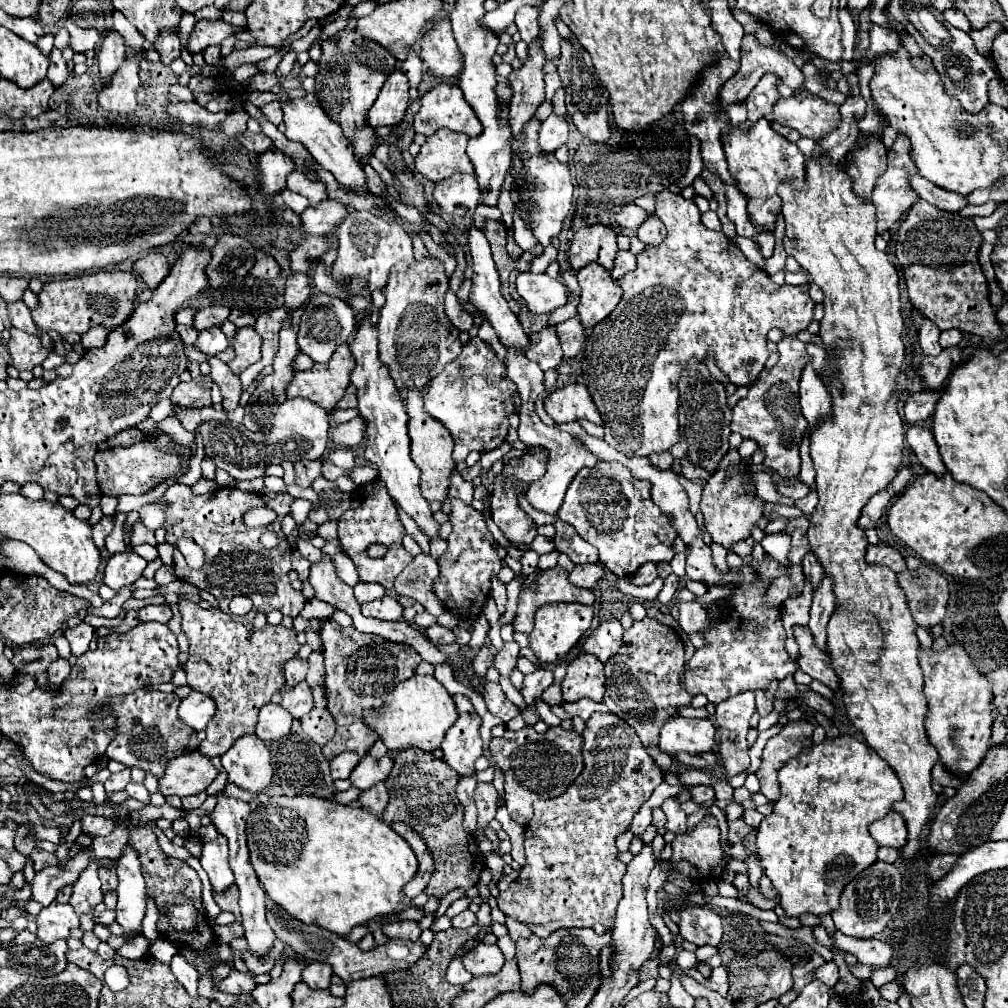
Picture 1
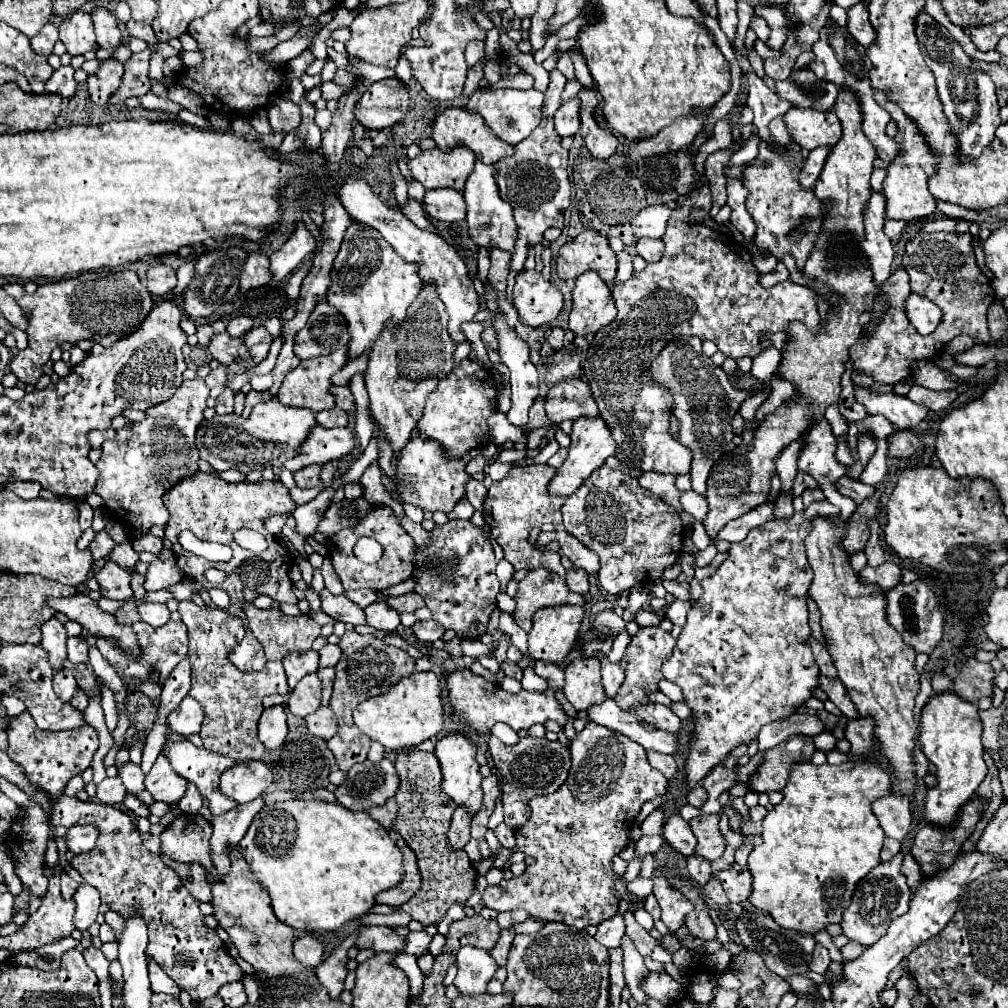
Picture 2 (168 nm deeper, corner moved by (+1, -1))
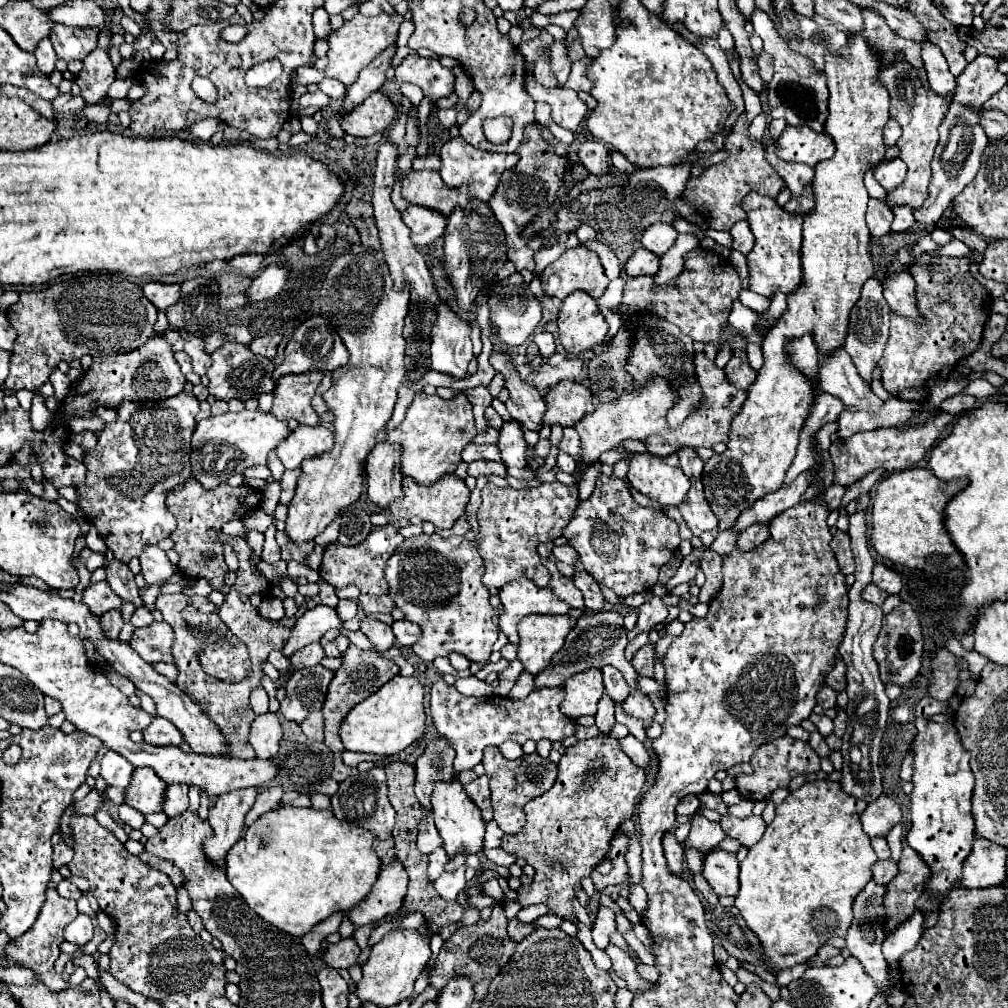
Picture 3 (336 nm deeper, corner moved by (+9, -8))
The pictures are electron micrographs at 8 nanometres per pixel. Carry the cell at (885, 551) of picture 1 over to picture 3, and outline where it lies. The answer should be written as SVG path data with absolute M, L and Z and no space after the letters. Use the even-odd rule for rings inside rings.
M867 585L865 589L863 589L863 593L861 593L861 597L865 599L865 601L869 601L869 603L873 603L873 605L883 605L883 601L887 599L887 593L883 593L877 585Z

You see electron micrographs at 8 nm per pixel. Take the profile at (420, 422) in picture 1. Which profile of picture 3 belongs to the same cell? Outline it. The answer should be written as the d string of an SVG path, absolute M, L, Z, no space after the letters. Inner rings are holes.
M445 475L433 485L415 485L409 477L403 478L403 493L405 497L395 501L395 505L391 505L391 515L395 519L411 519L411 517L421 517L423 521L433 523L437 529L451 529L455 525L455 521L465 515L465 507L469 503L469 495L471 491L467 489L465 481L459 479L457 475Z

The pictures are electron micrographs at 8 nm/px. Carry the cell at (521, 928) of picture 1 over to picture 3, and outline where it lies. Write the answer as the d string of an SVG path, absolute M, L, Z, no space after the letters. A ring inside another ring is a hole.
M531 905L531 907L521 909L521 911L517 913L517 919L523 921L523 923L533 923L533 921L537 921L541 915L547 915L547 913L549 913L547 905Z

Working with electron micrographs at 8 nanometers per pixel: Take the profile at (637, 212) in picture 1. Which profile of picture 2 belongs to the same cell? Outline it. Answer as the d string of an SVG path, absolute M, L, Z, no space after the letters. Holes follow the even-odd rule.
M647 206L637 212L637 216L631 222L633 234L637 238L661 238L665 234L667 218L671 216L671 210L667 206Z

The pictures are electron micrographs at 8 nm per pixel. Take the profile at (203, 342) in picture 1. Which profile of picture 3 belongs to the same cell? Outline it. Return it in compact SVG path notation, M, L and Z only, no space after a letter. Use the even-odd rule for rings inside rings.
M227 343L227 345L223 345L223 349L217 349L211 357L213 357L213 365L207 371L209 393L215 395L217 399L221 399L221 401L229 401L229 399L247 401L251 397L259 397L261 393L273 391L273 387L275 387L275 381L273 381L275 363L267 357L255 355L251 349L247 349L247 345Z

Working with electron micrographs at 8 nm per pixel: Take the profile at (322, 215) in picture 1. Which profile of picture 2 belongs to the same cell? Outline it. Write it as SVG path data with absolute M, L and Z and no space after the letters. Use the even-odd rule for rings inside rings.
M299 222L293 230L293 234L289 236L289 240L281 246L281 250L277 250L275 254L271 254L269 262L271 262L271 274L275 280L285 280L293 270L297 270L301 266L301 262L305 258L309 258L315 252L315 236L305 228L303 222Z

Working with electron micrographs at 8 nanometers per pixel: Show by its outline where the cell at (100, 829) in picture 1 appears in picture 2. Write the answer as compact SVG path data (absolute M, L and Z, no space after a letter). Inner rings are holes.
M89 824L71 826L69 832L67 832L67 836L65 836L67 848L73 854L81 854L81 852L93 850L97 838L99 838L99 830L95 830L95 826L89 826Z

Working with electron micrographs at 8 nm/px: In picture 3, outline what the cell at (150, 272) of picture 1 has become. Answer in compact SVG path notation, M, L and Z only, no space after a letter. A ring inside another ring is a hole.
M145 283L143 285L143 293L147 295L147 299L157 307L157 309L167 309L173 303L179 301L181 297L181 287L179 285L165 285L165 283Z

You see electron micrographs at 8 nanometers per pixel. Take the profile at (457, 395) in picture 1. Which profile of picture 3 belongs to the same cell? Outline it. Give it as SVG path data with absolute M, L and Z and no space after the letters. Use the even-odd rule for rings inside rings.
M419 393L399 427L387 433L389 443L401 445L401 473L419 485L431 485L441 475L453 473L461 463L463 447L477 435L469 399L461 393L451 401Z

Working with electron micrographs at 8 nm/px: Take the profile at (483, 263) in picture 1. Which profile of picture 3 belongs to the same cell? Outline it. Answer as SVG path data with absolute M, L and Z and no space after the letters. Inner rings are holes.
M517 421L505 423L501 433L499 433L499 441L497 447L501 451L501 461L507 467L507 473L519 481L531 481L535 477L535 473L529 469L527 461L525 461L525 439L523 439L523 431L521 425Z

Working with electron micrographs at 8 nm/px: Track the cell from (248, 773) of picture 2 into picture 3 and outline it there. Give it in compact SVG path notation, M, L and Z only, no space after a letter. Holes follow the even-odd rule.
M255 787L229 791L217 797L213 809L209 809L209 825L213 827L213 835L205 839L203 853L207 861L215 867L225 865L227 851L243 837L245 833L245 815L253 807L257 797Z

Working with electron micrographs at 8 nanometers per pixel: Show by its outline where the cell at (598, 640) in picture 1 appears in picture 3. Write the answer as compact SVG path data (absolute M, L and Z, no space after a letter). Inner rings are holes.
M603 695L603 699L599 701L599 711L597 711L595 719L597 719L595 725L599 727L601 735L609 735L609 731L615 725L615 705L607 695Z

